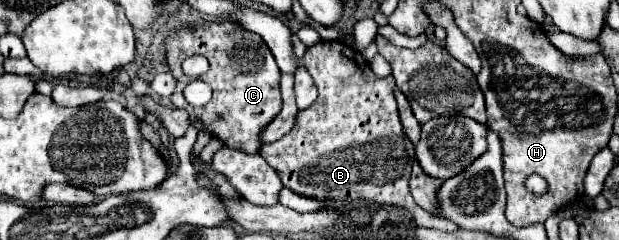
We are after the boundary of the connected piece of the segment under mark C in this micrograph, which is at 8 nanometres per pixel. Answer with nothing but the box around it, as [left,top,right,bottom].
[166,21,282,153]

